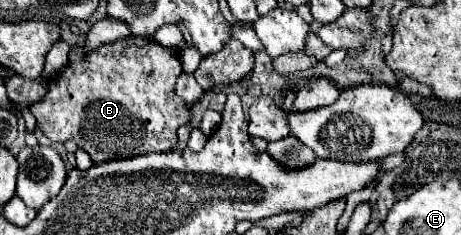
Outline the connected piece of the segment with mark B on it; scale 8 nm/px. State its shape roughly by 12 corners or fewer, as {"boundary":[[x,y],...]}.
{"boundary":[[87,51],[29,111],[93,163],[171,151],[193,117],[179,51]]}

